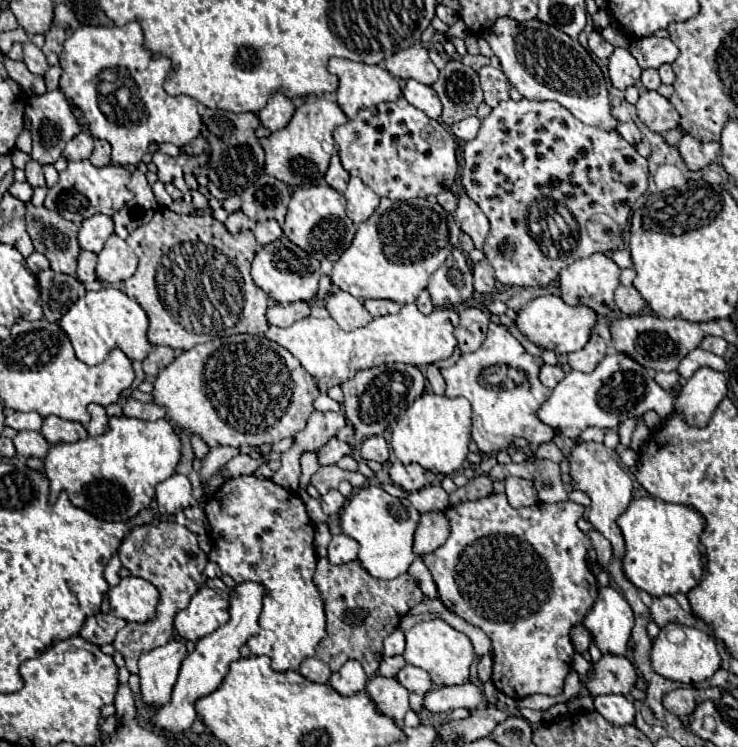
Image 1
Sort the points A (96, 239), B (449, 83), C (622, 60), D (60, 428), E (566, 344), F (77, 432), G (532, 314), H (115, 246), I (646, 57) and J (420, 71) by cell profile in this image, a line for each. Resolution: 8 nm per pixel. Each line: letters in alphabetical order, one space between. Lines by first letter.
A
B
C
D F
E G
H
I
J

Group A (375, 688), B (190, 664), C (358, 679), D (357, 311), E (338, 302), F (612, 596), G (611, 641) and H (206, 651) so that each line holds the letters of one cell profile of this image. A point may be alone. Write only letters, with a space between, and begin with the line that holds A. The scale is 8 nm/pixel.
A
B H
C
D E
F G

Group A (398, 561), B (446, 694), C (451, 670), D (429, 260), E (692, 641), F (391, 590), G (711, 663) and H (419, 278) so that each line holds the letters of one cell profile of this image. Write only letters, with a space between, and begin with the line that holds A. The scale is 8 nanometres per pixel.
A
B
C
D H
E G
F

